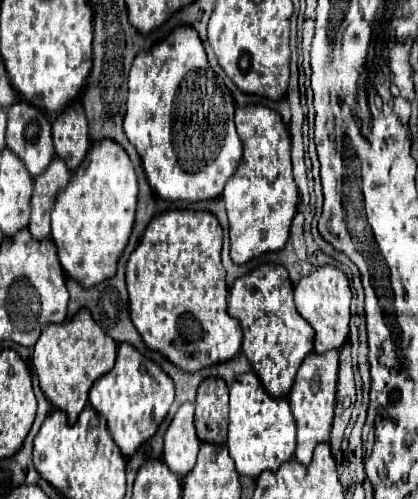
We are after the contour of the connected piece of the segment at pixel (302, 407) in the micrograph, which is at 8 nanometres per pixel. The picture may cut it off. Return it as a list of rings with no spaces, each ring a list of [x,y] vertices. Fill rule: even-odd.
[[[330,350],[326,354],[316,354],[310,352],[298,374],[296,374],[296,384],[292,386],[288,394],[290,410],[298,426],[298,436],[296,436],[296,452],[294,458],[300,464],[310,464],[314,446],[320,442],[328,442],[330,436],[330,426],[334,418],[334,406],[336,406],[336,374],[338,374],[338,350]]]

